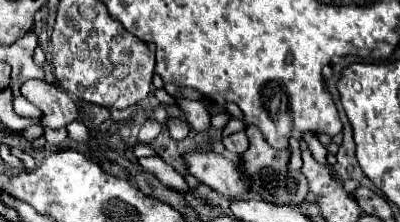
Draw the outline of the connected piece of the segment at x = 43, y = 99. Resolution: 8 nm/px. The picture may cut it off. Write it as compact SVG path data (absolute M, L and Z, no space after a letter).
M27 79L21 85L21 93L45 113L43 125L47 127L59 129L59 127L69 125L77 117L75 101L57 85L51 85L39 79L33 79L33 81Z

